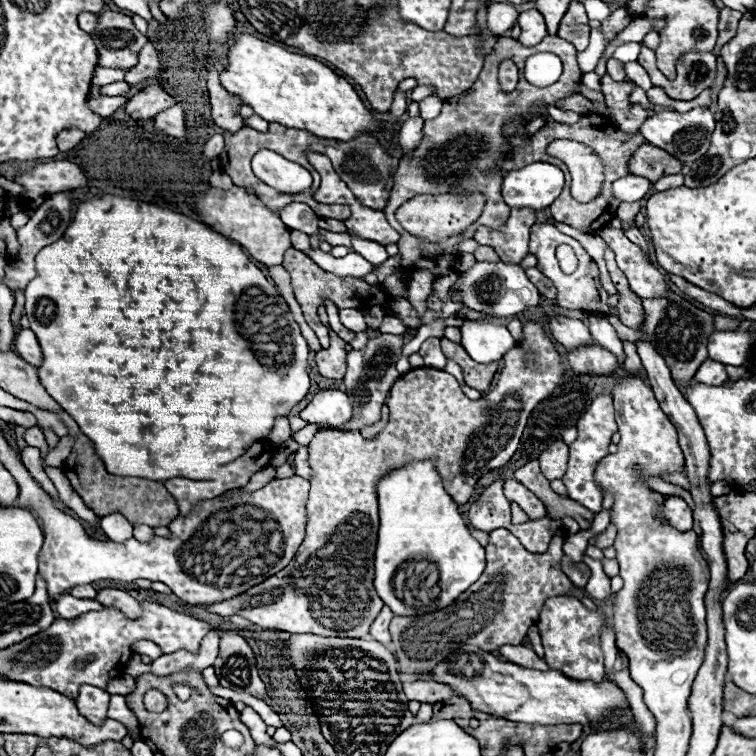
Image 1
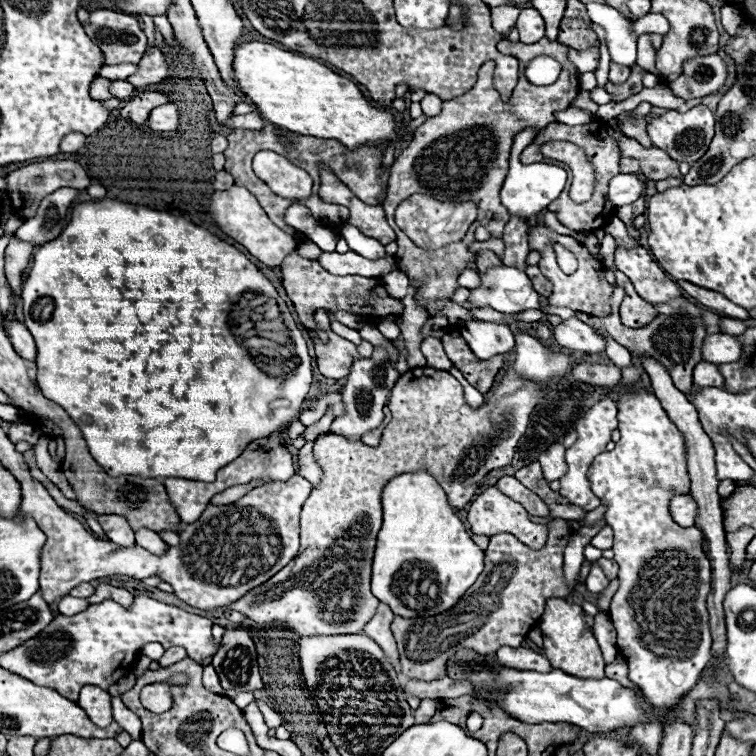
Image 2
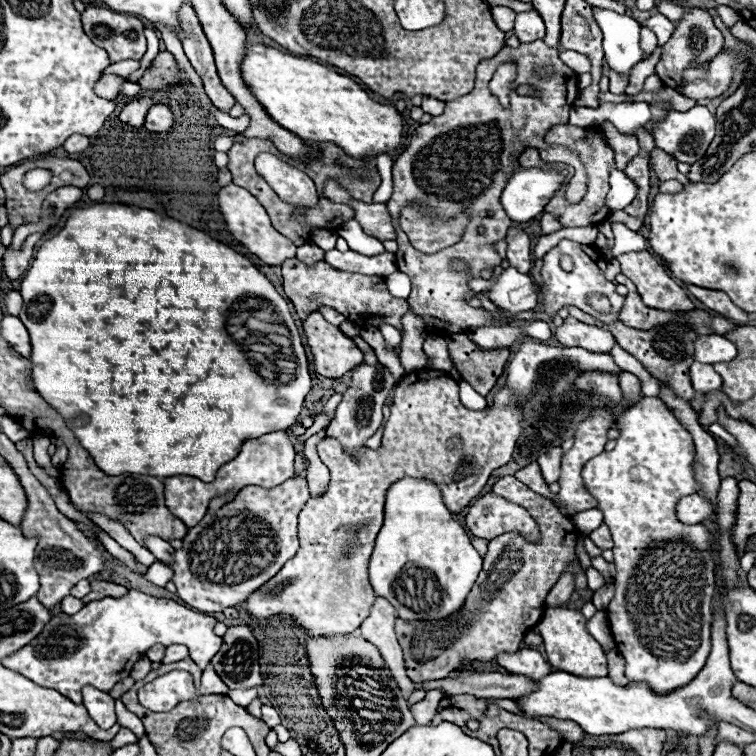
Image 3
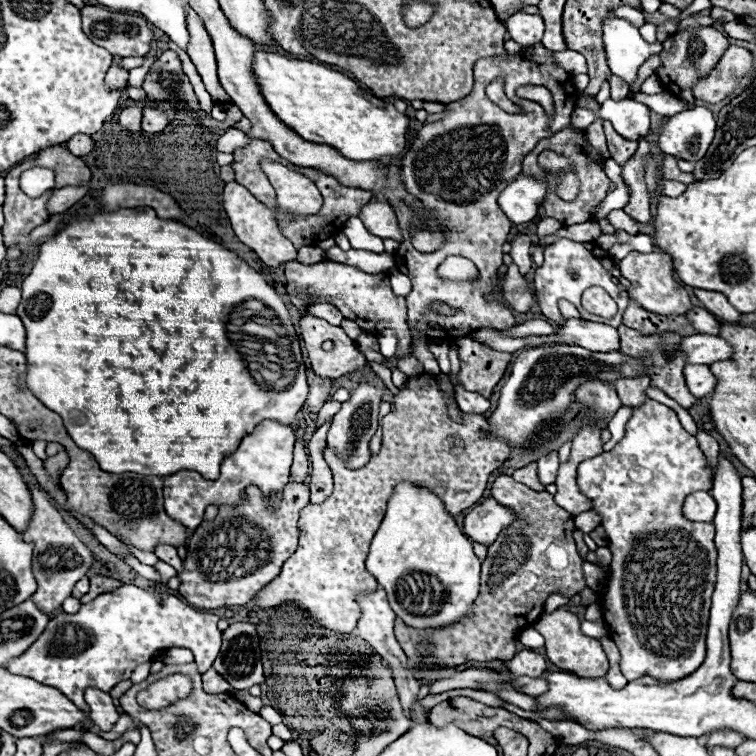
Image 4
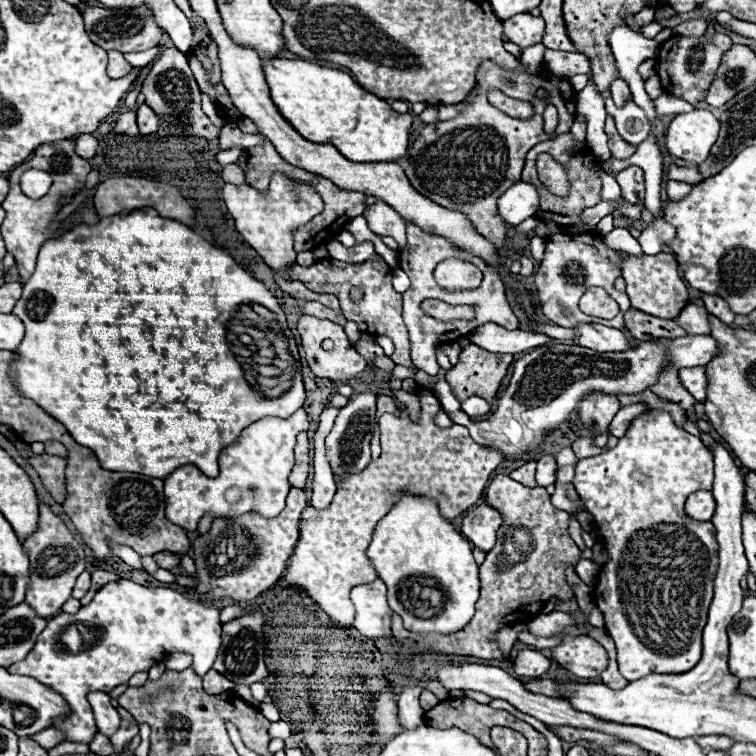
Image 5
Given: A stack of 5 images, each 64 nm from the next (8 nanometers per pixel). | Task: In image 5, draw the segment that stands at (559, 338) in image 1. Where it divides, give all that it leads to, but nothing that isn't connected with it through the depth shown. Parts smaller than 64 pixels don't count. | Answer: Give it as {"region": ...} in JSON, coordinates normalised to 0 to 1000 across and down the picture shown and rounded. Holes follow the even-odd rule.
{"region":[[[767,429],[759,434],[765,458],[788,463],[788,466],[828,466],[833,463],[833,447],[825,444],[817,434],[804,434],[796,429]]]}

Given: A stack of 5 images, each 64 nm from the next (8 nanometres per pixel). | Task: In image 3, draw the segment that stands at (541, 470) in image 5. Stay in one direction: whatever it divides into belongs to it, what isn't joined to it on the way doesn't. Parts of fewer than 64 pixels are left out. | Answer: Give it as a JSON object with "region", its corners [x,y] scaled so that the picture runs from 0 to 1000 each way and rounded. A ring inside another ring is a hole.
{"region":[[[730,593],[712,606],[712,614],[714,614],[714,622],[717,622],[717,630],[720,630],[722,640],[738,638],[741,611],[743,611],[743,593]]]}

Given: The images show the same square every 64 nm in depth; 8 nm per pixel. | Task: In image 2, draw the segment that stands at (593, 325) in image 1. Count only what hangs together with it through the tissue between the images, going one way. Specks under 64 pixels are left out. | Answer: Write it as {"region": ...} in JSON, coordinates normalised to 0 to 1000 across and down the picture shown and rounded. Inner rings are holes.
{"region":[[[804,444],[804,460],[802,460],[802,471],[817,484],[817,487],[831,487],[831,484],[836,484],[836,471],[833,471],[833,466],[828,463],[828,460],[823,460],[815,450],[810,450],[807,444]]]}

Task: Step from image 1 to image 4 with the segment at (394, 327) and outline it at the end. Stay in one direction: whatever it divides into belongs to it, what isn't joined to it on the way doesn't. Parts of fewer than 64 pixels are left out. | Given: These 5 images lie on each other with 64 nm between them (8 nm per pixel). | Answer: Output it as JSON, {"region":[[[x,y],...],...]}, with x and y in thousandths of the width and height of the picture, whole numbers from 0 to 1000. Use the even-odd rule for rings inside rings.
{"region":[[[508,437],[508,439],[503,442],[500,452],[503,452],[503,466],[505,466],[511,474],[519,474],[521,466],[524,466],[524,455],[526,455],[524,444],[521,444],[516,437]]]}

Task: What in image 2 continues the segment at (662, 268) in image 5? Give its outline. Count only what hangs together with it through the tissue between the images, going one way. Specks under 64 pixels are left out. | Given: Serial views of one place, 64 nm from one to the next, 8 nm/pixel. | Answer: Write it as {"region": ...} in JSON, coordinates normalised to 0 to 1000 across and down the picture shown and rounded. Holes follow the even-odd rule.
{"region":[[[854,328],[815,331],[815,352],[836,370],[841,386],[860,402],[881,402],[902,394],[897,376],[884,368]]]}

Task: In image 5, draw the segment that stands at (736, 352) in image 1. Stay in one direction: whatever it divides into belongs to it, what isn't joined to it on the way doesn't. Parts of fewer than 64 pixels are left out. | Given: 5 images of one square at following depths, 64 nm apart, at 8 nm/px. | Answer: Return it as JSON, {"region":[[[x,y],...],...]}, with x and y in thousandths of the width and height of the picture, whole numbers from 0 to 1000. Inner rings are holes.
{"region":[[[902,444],[876,452],[847,452],[839,463],[799,468],[762,455],[714,458],[680,479],[680,495],[672,513],[661,524],[659,542],[638,558],[623,558],[622,552],[610,544],[610,534],[589,499],[575,508],[574,516],[598,558],[616,563],[627,585],[638,587],[640,593],[661,595],[667,606],[683,606],[712,593],[712,587],[717,587],[725,574],[738,569],[738,563],[754,553],[775,521],[847,521],[868,508],[870,495],[881,484],[894,489],[931,484],[939,479],[939,474],[947,471],[947,466],[950,455],[939,444]]]}

